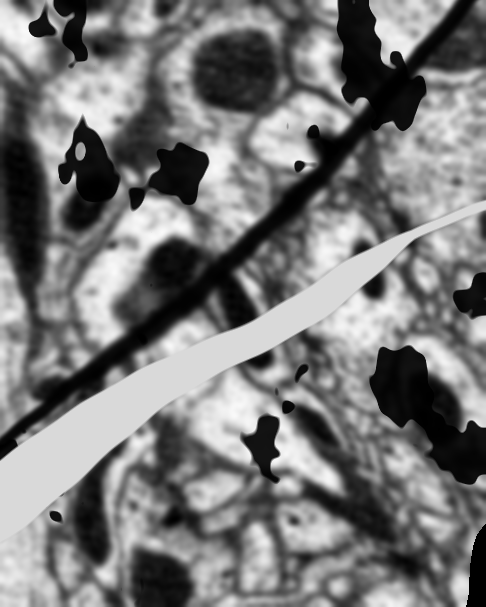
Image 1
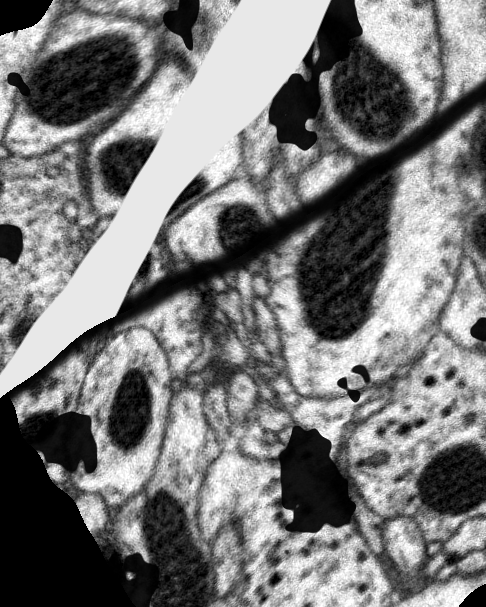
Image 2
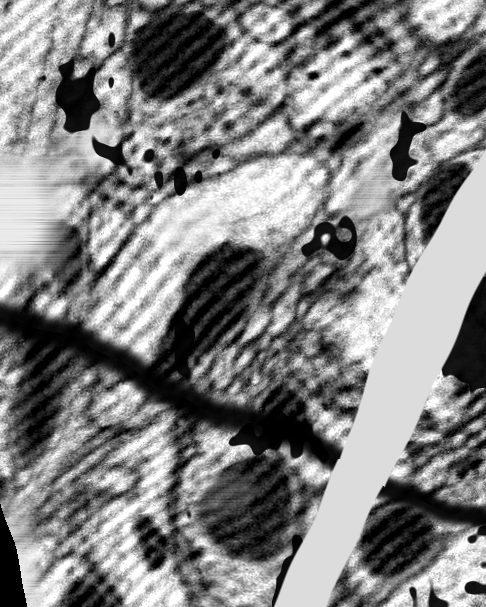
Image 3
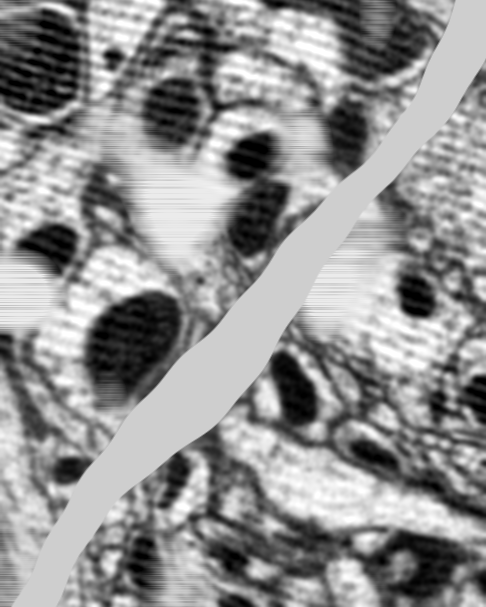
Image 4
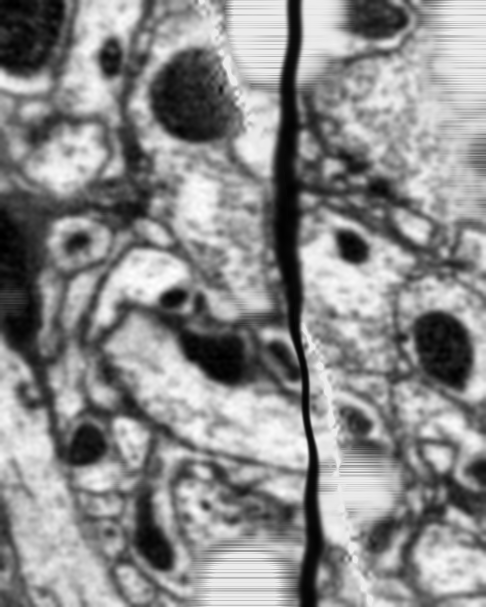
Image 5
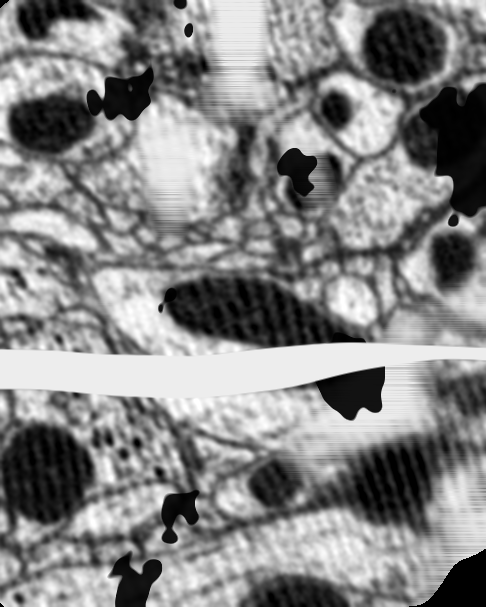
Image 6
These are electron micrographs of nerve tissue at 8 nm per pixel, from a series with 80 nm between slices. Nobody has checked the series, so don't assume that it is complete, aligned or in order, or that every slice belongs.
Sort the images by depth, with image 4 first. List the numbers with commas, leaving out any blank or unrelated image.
4, 1, 5, 3, 6, 2

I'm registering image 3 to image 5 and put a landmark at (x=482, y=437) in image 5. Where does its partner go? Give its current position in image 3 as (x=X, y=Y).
(x=478, y=123)

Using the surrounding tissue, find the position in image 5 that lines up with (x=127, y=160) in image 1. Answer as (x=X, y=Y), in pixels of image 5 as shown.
(x=113, y=209)

